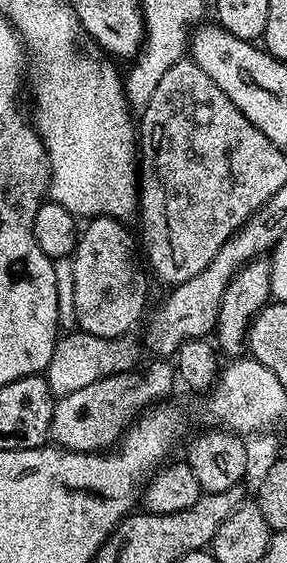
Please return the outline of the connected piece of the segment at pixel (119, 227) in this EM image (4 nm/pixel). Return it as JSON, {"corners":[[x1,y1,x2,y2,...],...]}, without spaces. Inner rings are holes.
{"corners":[[103,216,89,219,81,227,77,246,72,255,76,276,74,311,78,321,77,329,81,333,91,334,97,338,120,338,129,335,130,329,138,321,141,323,147,313,147,271,136,249,135,235,134,238,130,235,126,225,125,221],[142,313,144,313,143,318]]}

